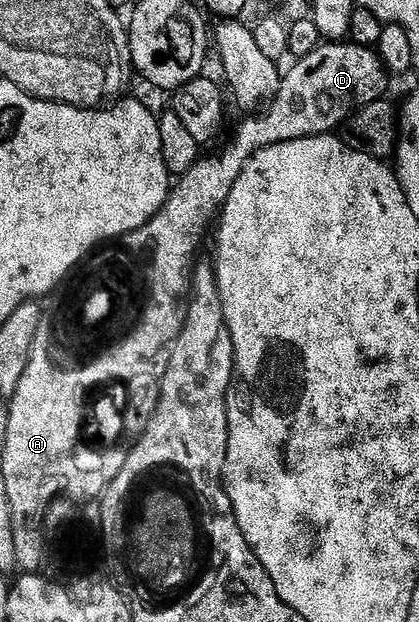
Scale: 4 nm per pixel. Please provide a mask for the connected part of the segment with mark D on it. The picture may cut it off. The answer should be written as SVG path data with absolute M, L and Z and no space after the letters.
M321 43L309 55L301 60L294 60L293 66L281 78L281 85L277 89L272 101L268 102L264 110L265 117L261 115L249 115L245 122L237 129L233 142L222 153L214 157L202 156L172 186L169 198L163 208L149 220L149 227L144 232L137 233L133 237L133 245L149 245L153 249L153 261L157 261L157 297L165 301L165 297L175 297L182 300L190 292L191 274L198 260L197 252L205 241L205 232L214 228L219 214L224 210L227 199L244 171L245 164L253 154L260 149L266 149L279 143L287 143L295 139L307 139L308 137L323 137L340 130L345 122L353 114L358 113L363 107L367 107L372 101L382 100L385 93L385 77L387 70L381 61L381 56L376 48L365 45L345 45L346 43Z

